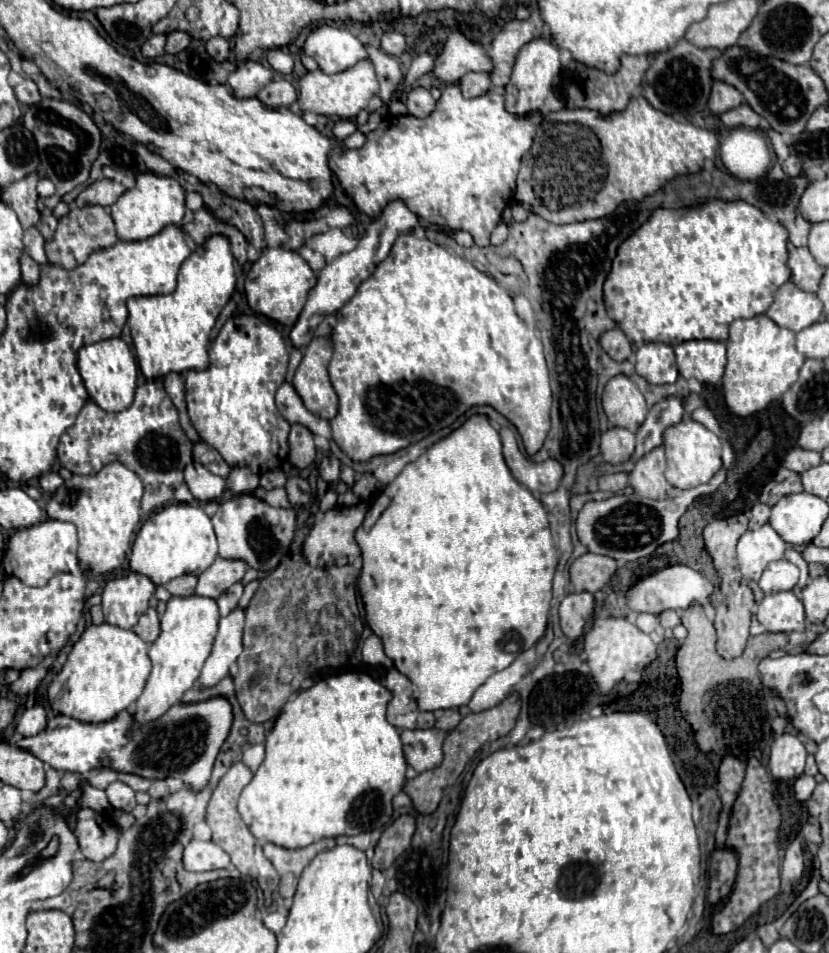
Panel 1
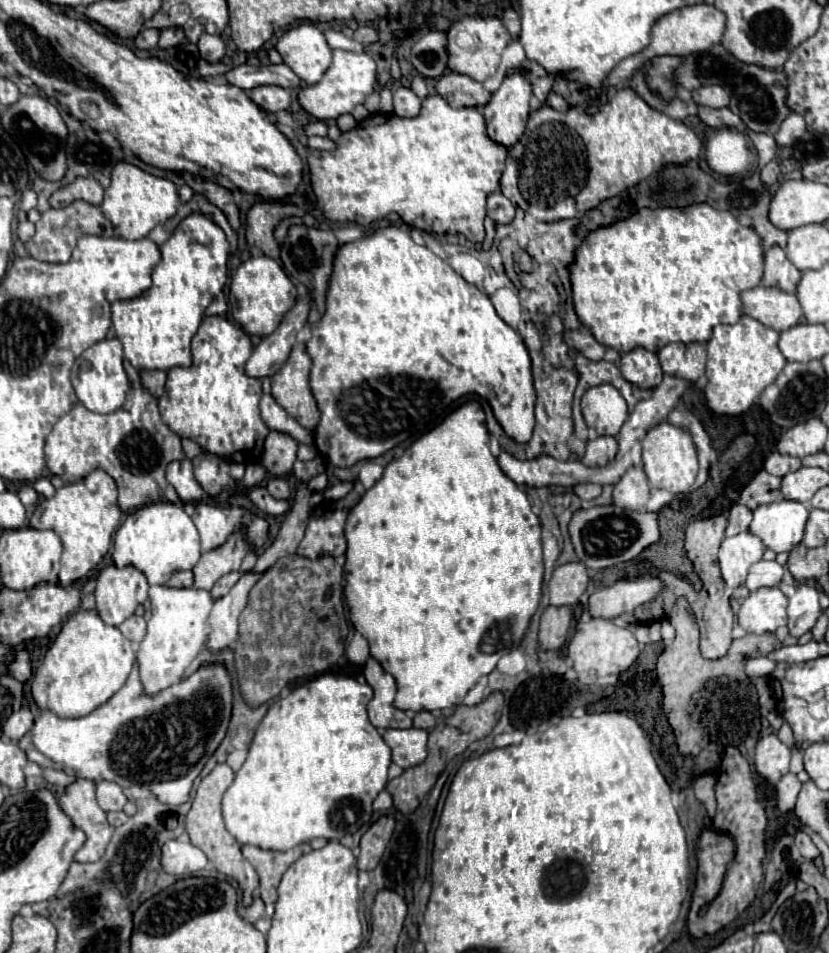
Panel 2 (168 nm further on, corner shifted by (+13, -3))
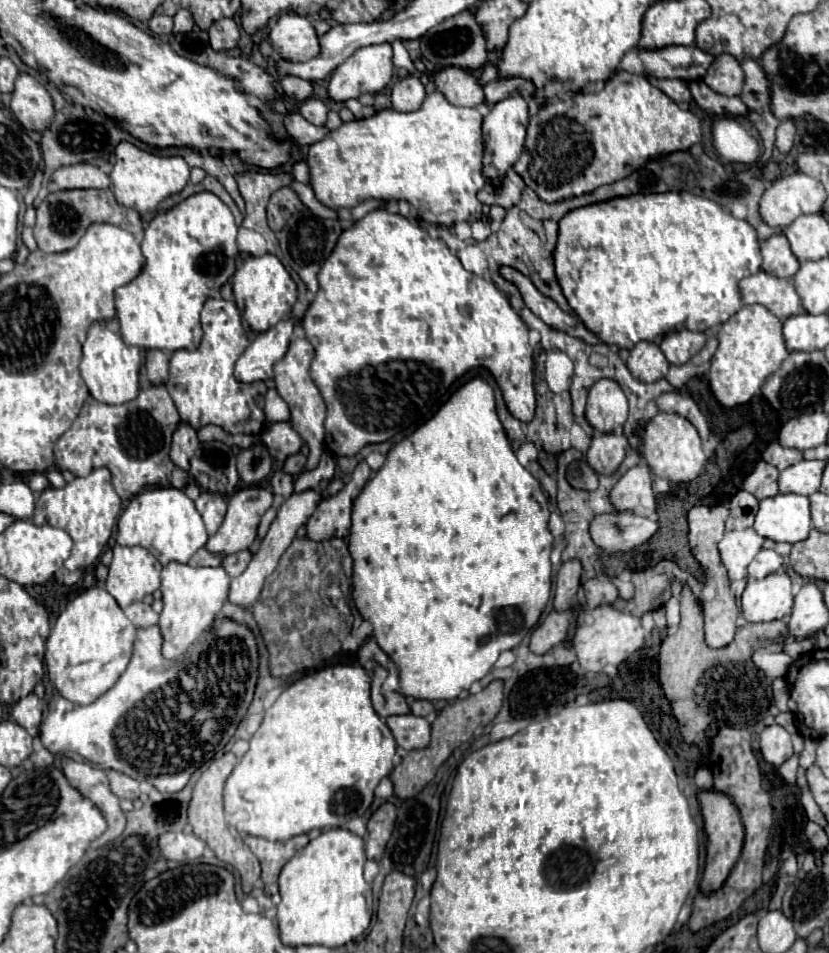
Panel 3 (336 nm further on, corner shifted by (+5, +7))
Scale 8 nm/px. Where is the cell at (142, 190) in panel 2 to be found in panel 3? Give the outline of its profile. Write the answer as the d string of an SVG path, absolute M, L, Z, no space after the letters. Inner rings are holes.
M121 141L115 149L115 155L117 155L117 161L115 161L115 167L109 175L111 183L113 183L115 199L125 207L137 209L147 221L151 219L151 213L155 211L155 207L165 197L169 197L173 193L179 193L189 181L189 169L191 167L179 155L159 157L159 155L153 155L149 151L143 151L143 149L135 147L129 141Z

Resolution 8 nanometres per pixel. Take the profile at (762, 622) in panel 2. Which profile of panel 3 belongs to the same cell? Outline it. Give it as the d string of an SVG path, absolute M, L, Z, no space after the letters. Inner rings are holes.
M771 573L765 579L749 579L743 597L741 611L751 623L783 619L791 613L793 593L787 573Z

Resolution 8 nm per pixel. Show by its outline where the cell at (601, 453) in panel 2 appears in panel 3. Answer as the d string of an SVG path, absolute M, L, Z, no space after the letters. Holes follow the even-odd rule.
M597 433L587 451L587 463L599 475L613 475L627 453L627 437L621 433Z

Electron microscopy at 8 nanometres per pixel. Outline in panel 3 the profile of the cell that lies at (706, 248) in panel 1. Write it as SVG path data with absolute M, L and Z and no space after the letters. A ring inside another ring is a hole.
M649 193L649 195L627 195L627 197L613 197L601 203L591 203L585 205L583 209L573 209L559 221L559 237L557 237L557 247L553 251L553 263L555 263L555 275L557 281L563 289L563 295L569 303L569 307L577 313L577 317L583 321L583 325L599 337L599 341L607 345L619 345L621 349L633 349L639 341L651 341L651 343L661 343L661 339L679 329L689 329L689 331L711 331L717 329L723 321L727 321L731 315L735 315L741 309L741 295L737 289L739 279L753 275L761 269L761 253L759 253L759 241L757 241L757 231L741 219L731 217L729 213L723 211L721 205L717 205L711 199L697 197L693 193Z

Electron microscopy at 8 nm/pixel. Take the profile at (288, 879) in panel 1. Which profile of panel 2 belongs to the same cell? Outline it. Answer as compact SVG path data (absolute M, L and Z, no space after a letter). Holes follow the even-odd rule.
M253 845L243 847L243 857L259 873L261 899L267 907L271 907L277 901L277 887L281 883L283 871L287 871L287 867L291 863L295 863L295 859L299 859L307 851L309 851L307 845L299 845L299 847L293 847L293 849L283 851L283 853L281 851L265 851L265 849L259 849Z

